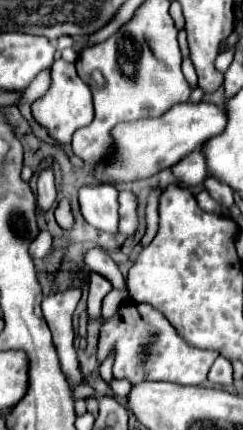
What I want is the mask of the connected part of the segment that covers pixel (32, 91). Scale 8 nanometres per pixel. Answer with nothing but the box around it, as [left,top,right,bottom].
[20,69,51,104]

